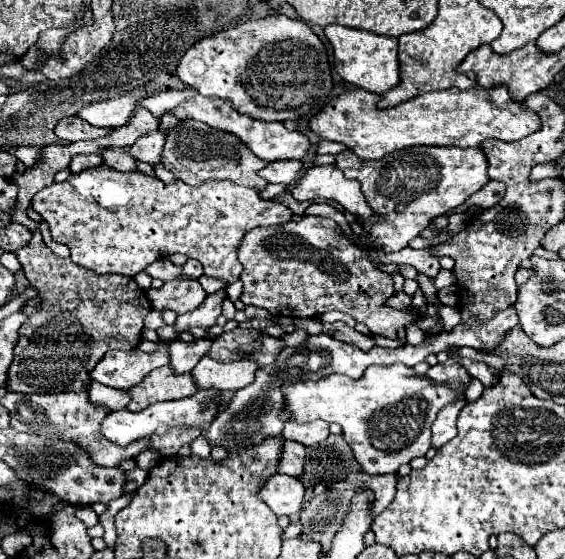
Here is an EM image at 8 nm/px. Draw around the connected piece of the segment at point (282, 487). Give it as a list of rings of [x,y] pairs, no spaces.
[[[274,474],[260,490],[260,498],[270,506],[276,516],[290,516],[302,508],[304,484],[294,476]]]

